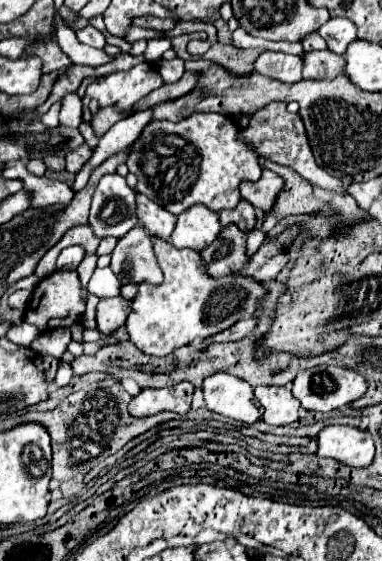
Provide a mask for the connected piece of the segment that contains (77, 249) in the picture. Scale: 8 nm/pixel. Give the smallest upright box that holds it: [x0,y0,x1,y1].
[56,245,84,270]

